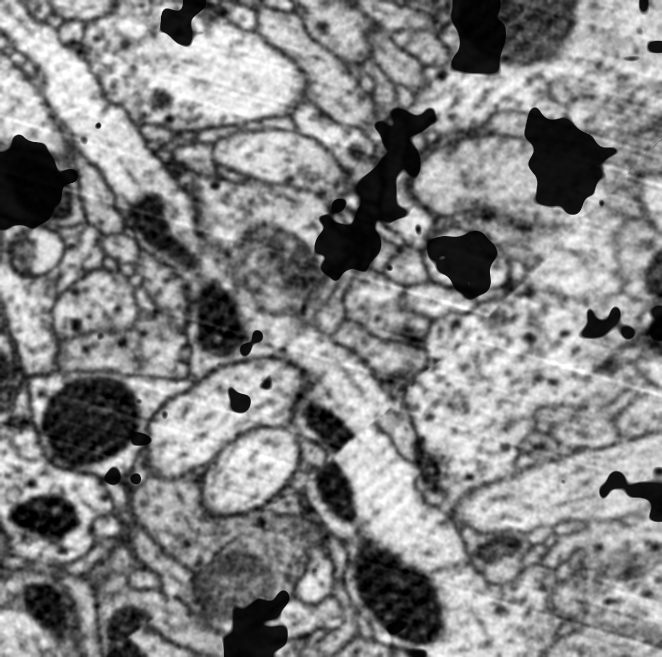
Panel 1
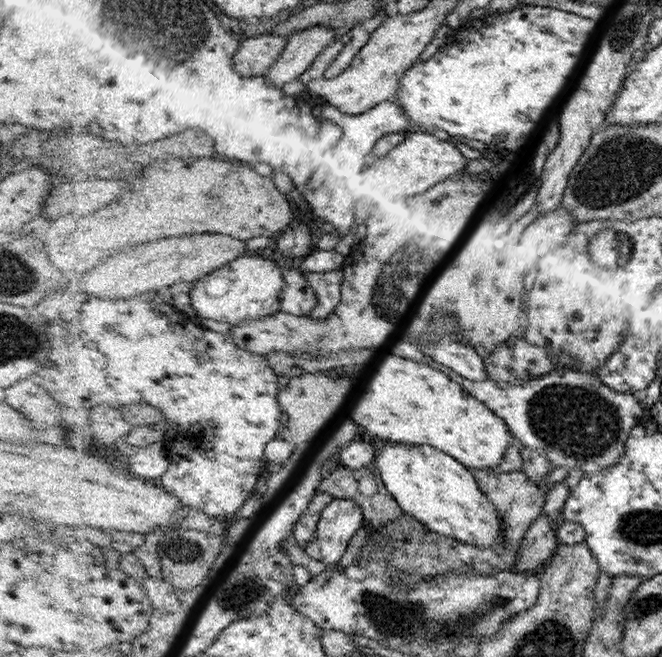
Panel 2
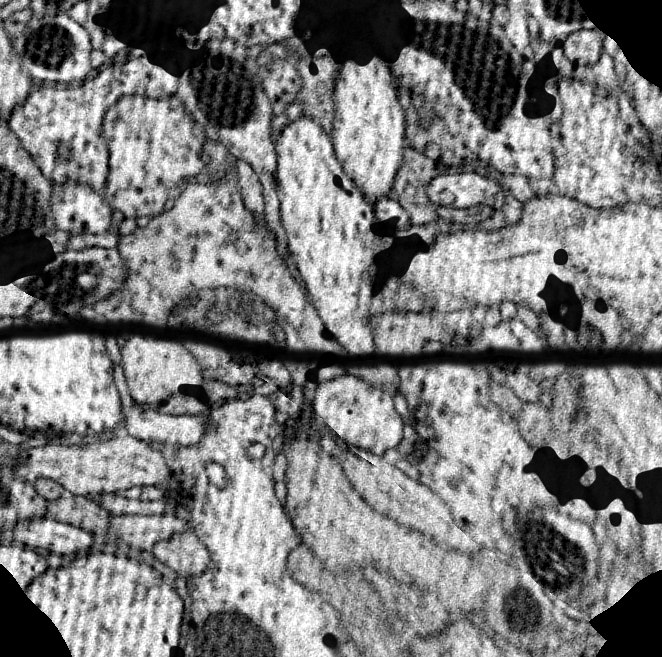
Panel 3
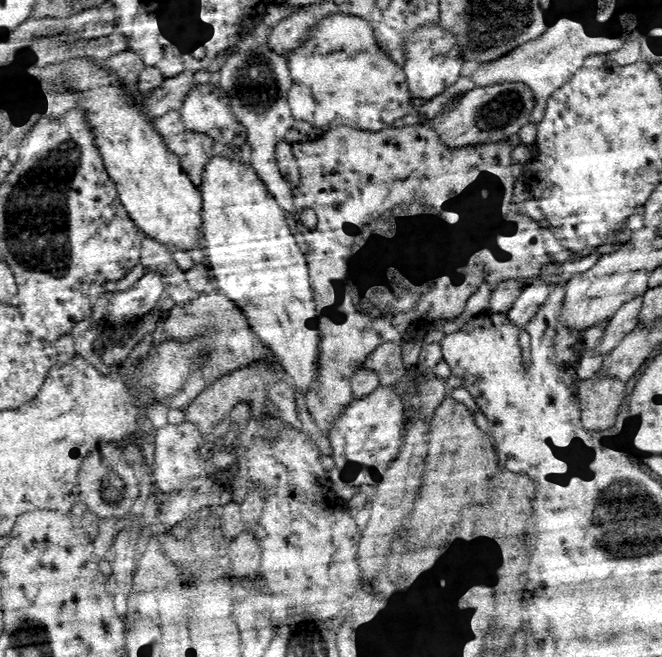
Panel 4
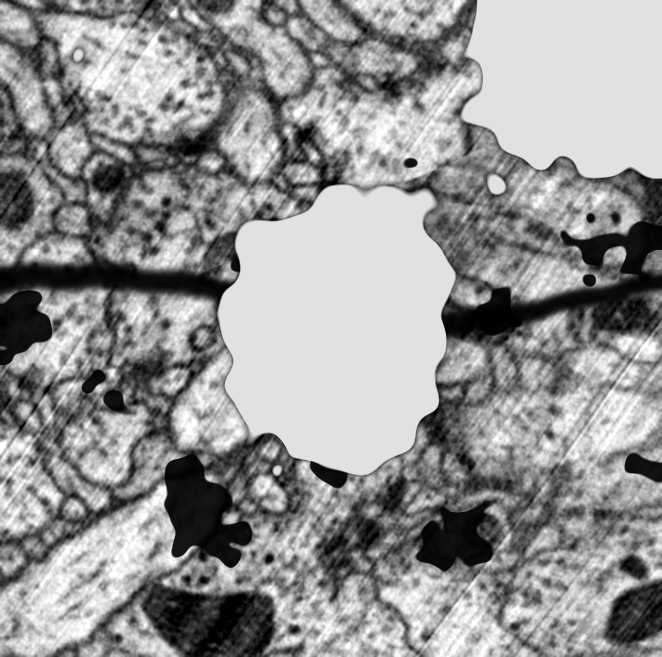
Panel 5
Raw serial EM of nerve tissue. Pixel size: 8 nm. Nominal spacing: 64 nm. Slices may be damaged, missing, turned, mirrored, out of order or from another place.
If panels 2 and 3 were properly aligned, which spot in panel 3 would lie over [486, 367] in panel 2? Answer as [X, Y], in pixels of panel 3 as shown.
[243, 184]

